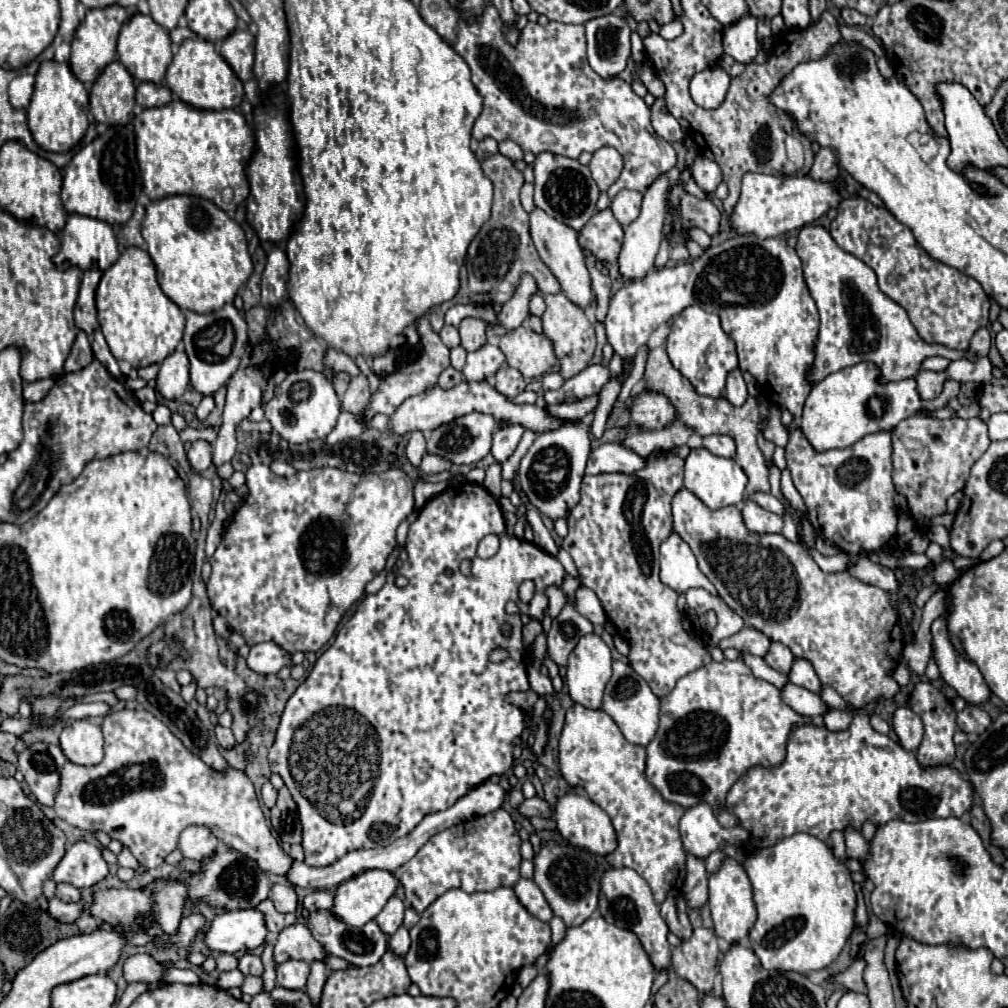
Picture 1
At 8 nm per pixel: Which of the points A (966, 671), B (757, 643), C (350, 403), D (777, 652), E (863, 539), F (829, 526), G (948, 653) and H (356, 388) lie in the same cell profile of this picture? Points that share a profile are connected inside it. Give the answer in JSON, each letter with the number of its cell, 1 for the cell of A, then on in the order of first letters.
{"A":1,"B":2,"C":3,"D":4,"E":5,"F":5,"G":1,"H":3}

